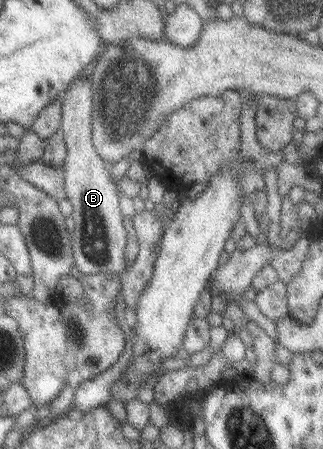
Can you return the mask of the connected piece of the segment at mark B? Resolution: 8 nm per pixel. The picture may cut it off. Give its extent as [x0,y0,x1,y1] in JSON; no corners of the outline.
[58,80,127,278]

